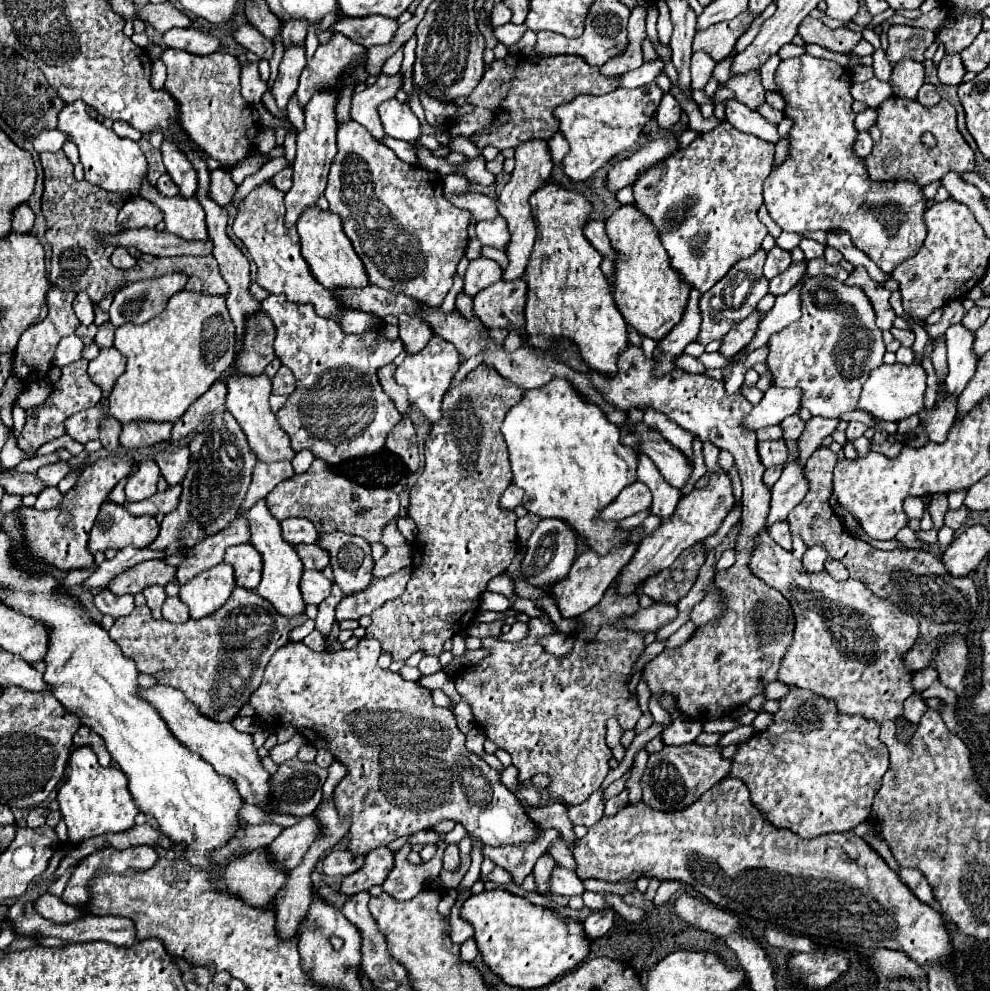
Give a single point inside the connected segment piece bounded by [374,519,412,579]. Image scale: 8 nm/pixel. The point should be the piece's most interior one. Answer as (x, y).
(399, 554)

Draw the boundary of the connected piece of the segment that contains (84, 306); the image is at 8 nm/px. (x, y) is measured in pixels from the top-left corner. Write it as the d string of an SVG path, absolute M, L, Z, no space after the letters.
M78 293L74 299L74 311L82 325L90 325L94 321L94 303L88 299L88 295Z

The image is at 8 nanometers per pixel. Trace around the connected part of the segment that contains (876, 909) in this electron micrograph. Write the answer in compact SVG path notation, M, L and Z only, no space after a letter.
M722 779L716 787L708 789L696 803L692 803L692 807L684 807L680 811L656 811L652 807L648 807L644 801L638 801L634 805L626 805L624 809L620 809L616 815L612 817L602 817L594 827L588 829L588 833L576 841L574 845L574 861L576 861L576 873L580 881L586 879L602 879L602 881L636 881L640 877L648 877L648 879L658 879L658 881L682 881L686 885L692 885L696 891L700 891L708 901L712 901L714 905L728 909L736 915L748 915L754 919L762 919L772 923L778 929L784 929L788 933L794 935L806 935L808 939L812 939L816 945L856 945L862 949L876 949L876 947L884 947L884 949L894 949L894 951L904 951L912 961L916 961L920 967L930 967L930 965L938 965L944 963L952 953L952 937L946 929L946 923L942 919L942 913L938 913L936 909L928 907L926 903L918 901L914 897L914 893L898 879L898 875L884 863L884 859L856 833L848 831L848 833L828 833L822 835L818 839L800 839L798 835L794 835L792 831L782 831L776 827L770 827L770 823L766 823L758 809L752 807L750 795L748 795L748 787L740 781L740 779Z

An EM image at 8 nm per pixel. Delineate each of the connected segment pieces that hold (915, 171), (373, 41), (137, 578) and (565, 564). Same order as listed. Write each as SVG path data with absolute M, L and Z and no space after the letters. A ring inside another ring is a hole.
M890 97L876 111L882 139L874 143L872 153L864 159L872 181L914 181L924 187L932 181L940 181L948 171L974 171L974 151L958 133L956 111L948 101L940 101L928 109L914 99ZM924 133L936 137L932 149L922 143Z
M372 15L364 18L344 17L332 27L336 27L336 33L342 33L344 37L370 49L374 45L390 43L398 29L398 23L396 19Z
M152 559L120 573L116 579L112 579L112 583L108 583L108 589L114 595L126 595L126 593L136 595L144 591L148 585L166 587L174 579L174 575L176 575L176 567L170 567L164 561Z
M542 519L540 525L532 531L528 543L526 543L526 555L522 561L522 579L534 587L548 587L556 581L562 581L568 571L570 565L576 557L576 535L572 533L572 529L568 529L568 525L560 519Z

